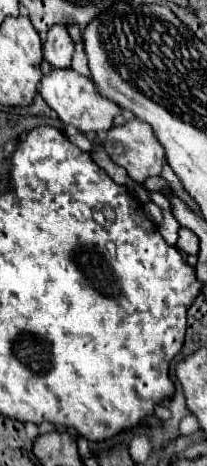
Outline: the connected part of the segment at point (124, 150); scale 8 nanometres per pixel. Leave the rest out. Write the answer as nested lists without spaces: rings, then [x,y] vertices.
[[[127,120],[123,126],[117,126],[117,128],[111,128],[103,140],[103,146],[109,154],[109,158],[123,166],[129,174],[131,180],[143,184],[145,178],[149,176],[159,176],[161,174],[161,166],[163,166],[163,158],[165,158],[165,150],[163,146],[159,144],[159,140],[155,138],[153,134],[153,128],[147,124],[147,122],[141,122],[141,120]]]

